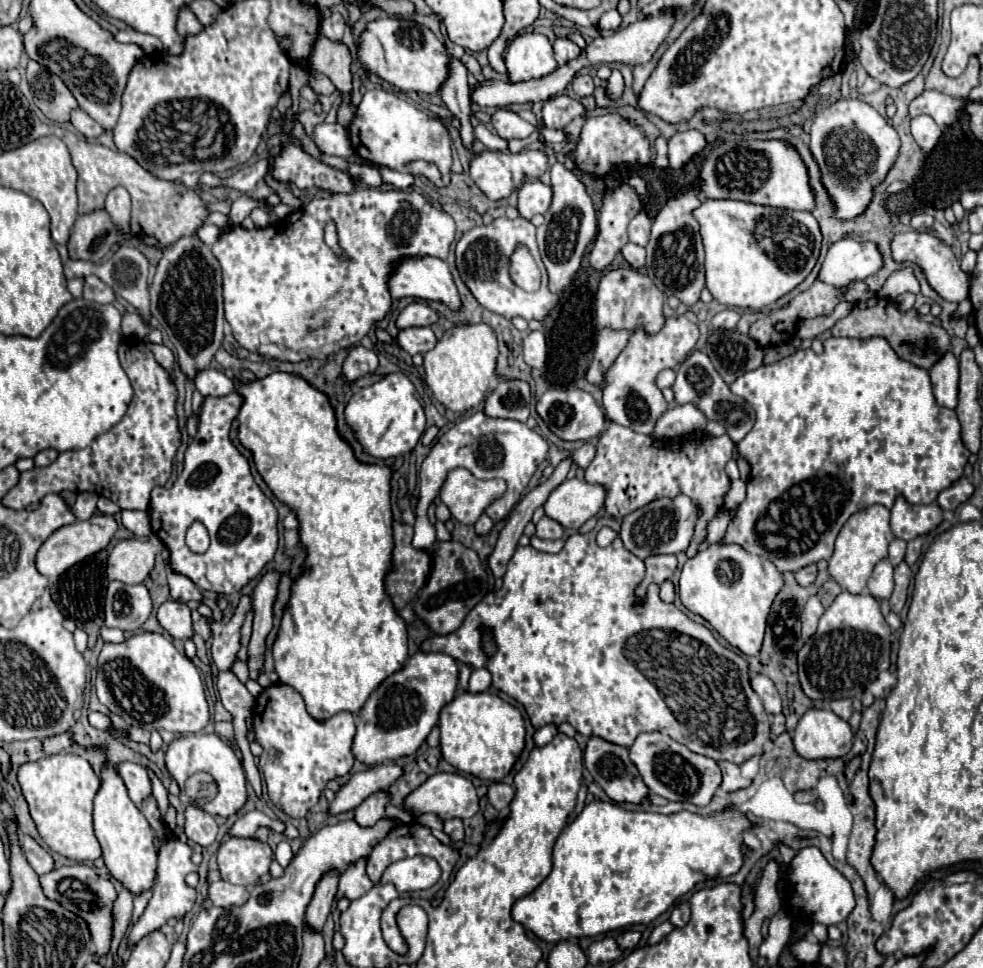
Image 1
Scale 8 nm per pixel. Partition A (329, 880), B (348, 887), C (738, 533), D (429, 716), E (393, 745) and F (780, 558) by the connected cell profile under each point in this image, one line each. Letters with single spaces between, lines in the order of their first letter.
A
B
C F
D E

